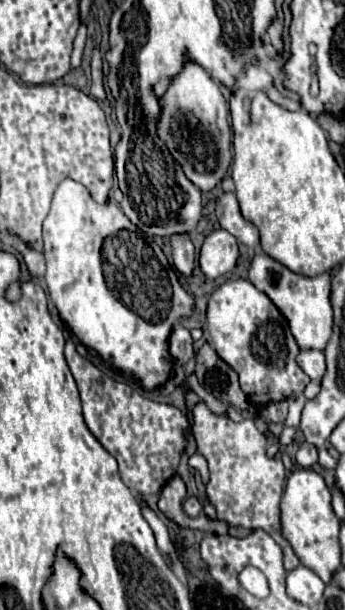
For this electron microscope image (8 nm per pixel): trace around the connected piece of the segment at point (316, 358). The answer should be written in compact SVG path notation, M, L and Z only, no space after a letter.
M306 349L298 353L298 365L302 367L302 371L312 379L312 381L320 381L324 371L326 371L326 361L324 361L324 353L316 351L316 349Z

